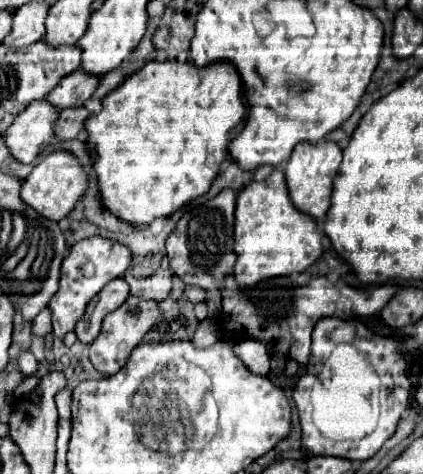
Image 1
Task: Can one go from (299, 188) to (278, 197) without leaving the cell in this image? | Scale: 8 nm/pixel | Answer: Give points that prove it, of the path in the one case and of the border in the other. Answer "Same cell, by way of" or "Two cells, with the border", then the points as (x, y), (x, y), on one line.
Two cells, with the border (282, 167), (292, 203), (294, 203), (296, 209), (311, 215), (318, 222)

